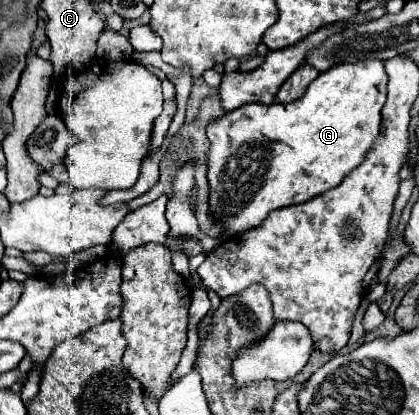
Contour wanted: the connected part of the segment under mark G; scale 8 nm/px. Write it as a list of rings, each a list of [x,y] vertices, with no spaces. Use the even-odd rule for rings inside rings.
[[[359,60],[355,64],[343,62],[343,64],[335,64],[335,68],[329,68],[327,74],[319,74],[315,82],[309,84],[307,92],[303,94],[303,98],[289,102],[289,104],[245,104],[243,108],[237,108],[235,112],[227,112],[221,118],[215,118],[207,124],[207,138],[211,140],[211,150],[209,150],[209,184],[211,184],[211,194],[209,194],[209,204],[211,204],[211,212],[213,216],[219,220],[219,224],[223,224],[223,230],[233,234],[245,232],[247,228],[253,228],[255,224],[261,224],[265,220],[265,216],[275,210],[275,208],[283,208],[283,206],[291,206],[291,204],[303,204],[335,186],[339,186],[343,182],[343,178],[355,170],[367,156],[367,152],[373,148],[373,142],[377,140],[379,132],[381,132],[381,108],[385,104],[385,94],[387,94],[387,72],[381,60]]]

